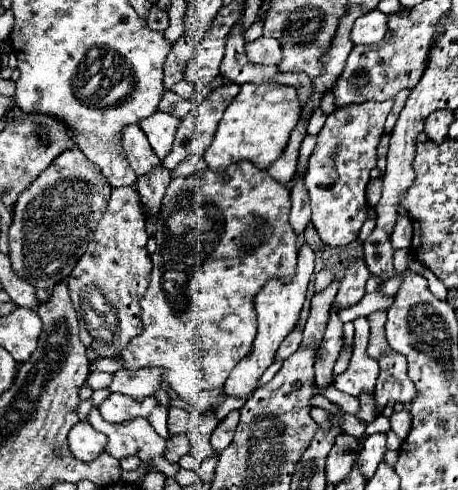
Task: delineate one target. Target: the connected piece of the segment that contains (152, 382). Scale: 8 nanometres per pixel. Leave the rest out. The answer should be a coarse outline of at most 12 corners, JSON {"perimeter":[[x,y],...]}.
{"perimeter":[[121,369],[109,385],[135,401],[161,387],[161,369]]}

